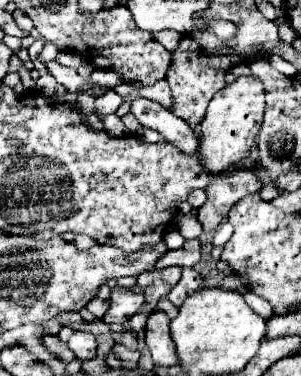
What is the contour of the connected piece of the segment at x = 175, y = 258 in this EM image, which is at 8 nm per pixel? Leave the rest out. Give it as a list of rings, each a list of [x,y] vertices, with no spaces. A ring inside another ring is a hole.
[[[187,240],[179,250],[169,250],[161,260],[155,264],[157,270],[165,266],[181,266],[181,268],[191,268],[199,262],[201,258],[201,246],[199,240]]]

